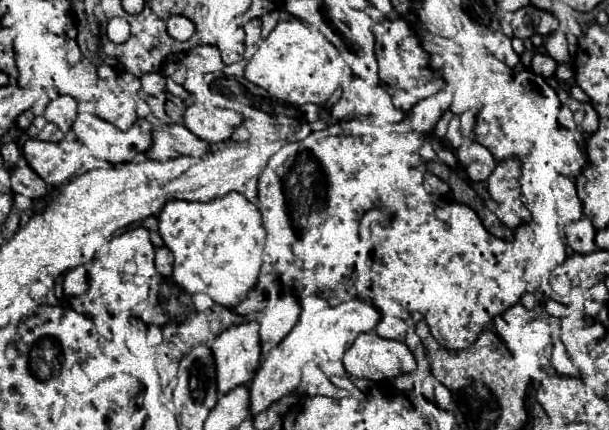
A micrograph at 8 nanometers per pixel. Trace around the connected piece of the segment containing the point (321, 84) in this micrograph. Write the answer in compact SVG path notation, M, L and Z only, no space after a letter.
M288 19L278 21L276 27L270 31L270 35L260 41L256 53L248 59L242 75L246 77L246 81L266 89L272 97L280 101L296 105L304 103L322 105L338 89L336 81L328 79L328 75L324 73L326 63L328 57L324 49L316 45L310 29L296 19Z

